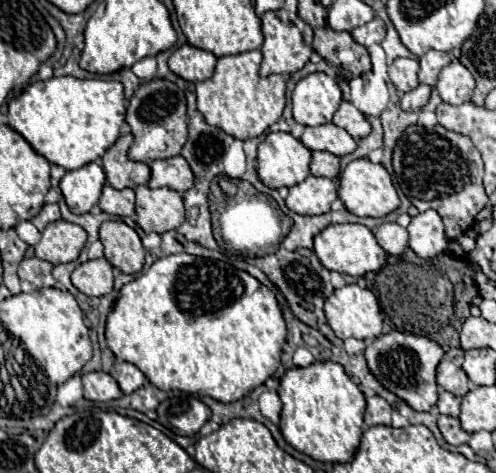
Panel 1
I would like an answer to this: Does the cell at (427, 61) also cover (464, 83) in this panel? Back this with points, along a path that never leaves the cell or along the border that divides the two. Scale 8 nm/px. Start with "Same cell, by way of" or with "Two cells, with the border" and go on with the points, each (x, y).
Two cells, with the border (435, 88), (438, 82), (438, 77), (442, 72), (442, 69), (444, 69), (446, 65), (449, 65), (452, 62), (452, 59), (454, 58)

